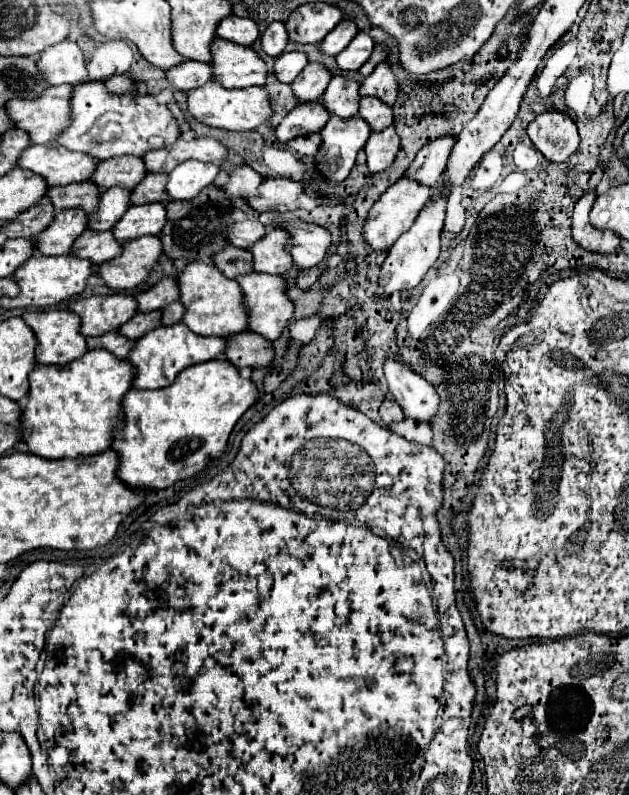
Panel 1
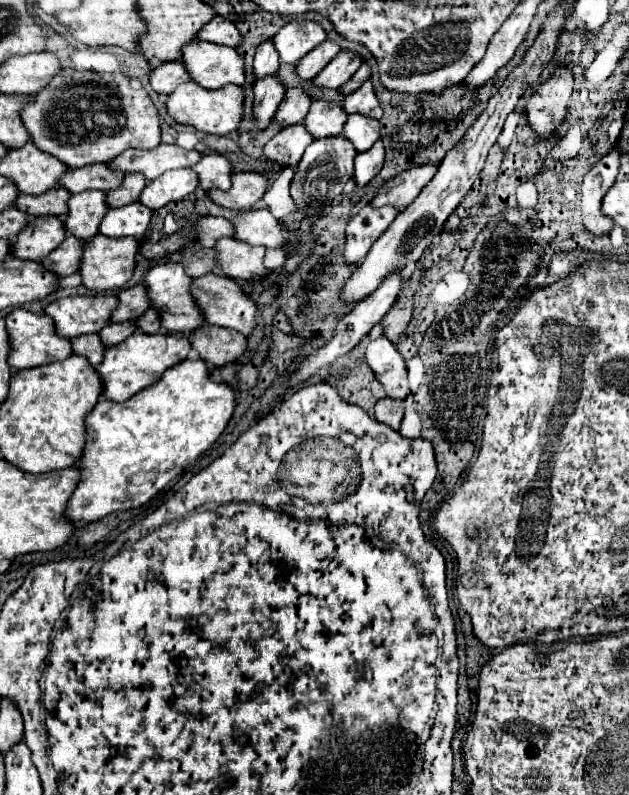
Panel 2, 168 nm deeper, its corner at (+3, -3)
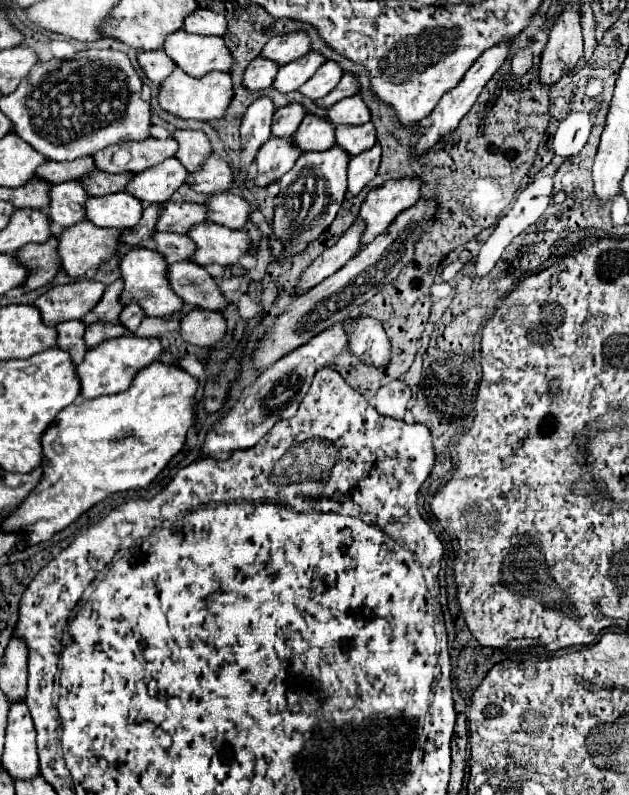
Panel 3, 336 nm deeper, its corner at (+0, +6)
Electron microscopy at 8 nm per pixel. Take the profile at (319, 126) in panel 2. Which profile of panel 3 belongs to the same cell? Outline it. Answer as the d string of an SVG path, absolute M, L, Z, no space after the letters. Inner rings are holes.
M307 114L293 136L293 142L303 150L327 150L335 144L335 126L327 120L327 116Z

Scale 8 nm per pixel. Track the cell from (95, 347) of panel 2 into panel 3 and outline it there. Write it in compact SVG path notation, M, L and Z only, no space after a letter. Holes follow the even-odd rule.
M69 320L67 324L59 324L57 326L57 334L59 334L59 348L71 352L71 360L75 364L81 364L85 354L87 354L87 344L85 344L85 324L81 324L79 320Z

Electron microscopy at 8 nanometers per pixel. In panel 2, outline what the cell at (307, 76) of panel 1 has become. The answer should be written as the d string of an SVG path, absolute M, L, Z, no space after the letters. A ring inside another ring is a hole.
M288 89L284 93L284 99L274 115L274 121L284 129L290 125L298 125L304 121L312 99L302 89Z

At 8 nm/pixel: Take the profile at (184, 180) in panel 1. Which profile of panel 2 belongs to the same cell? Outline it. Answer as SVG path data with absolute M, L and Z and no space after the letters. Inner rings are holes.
M174 169L148 181L140 193L140 203L150 209L160 209L172 201L182 201L198 187L198 177L192 169Z

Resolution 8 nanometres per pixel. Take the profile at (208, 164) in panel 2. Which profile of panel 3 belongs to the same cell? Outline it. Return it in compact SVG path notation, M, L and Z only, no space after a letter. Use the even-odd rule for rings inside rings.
M177 130L173 138L179 140L179 152L175 156L189 172L199 172L203 168L203 162L213 154L211 142L205 132Z

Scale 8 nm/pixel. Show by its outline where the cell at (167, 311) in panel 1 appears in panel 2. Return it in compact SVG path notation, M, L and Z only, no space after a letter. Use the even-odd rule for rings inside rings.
M146 309L138 319L136 319L136 325L142 333L148 333L148 335L154 335L160 331L160 317L158 317L158 311L156 309Z

